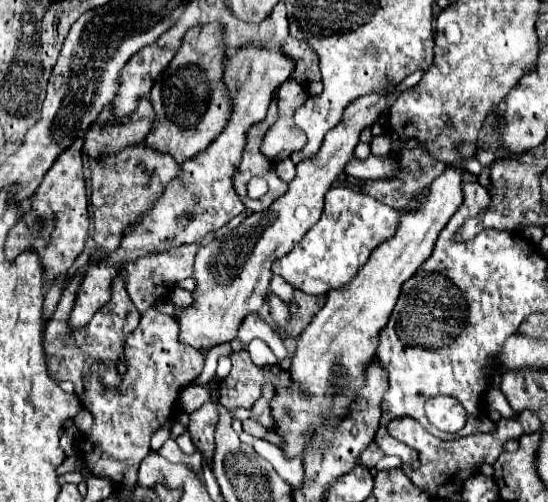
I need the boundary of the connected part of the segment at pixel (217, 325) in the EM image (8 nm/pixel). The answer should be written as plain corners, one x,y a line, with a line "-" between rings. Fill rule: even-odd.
389,89
387,93
371,93
353,101
345,109
341,123
325,135
317,157
301,161
297,165
297,175
283,197
279,197
265,213
249,215
239,227
225,231
221,237
197,249
197,257
193,263
193,303
181,311
175,309
169,297
163,303
155,305
157,311
177,319
179,341
183,345
207,351
211,347
229,343
237,337
243,319
263,307
265,293
269,291
273,261
287,255
293,245
299,243
301,237
319,221
323,213
325,193
331,189
337,177
345,175
343,167
353,159
353,149
359,143
359,133
379,119
389,93
393,93
393,89

